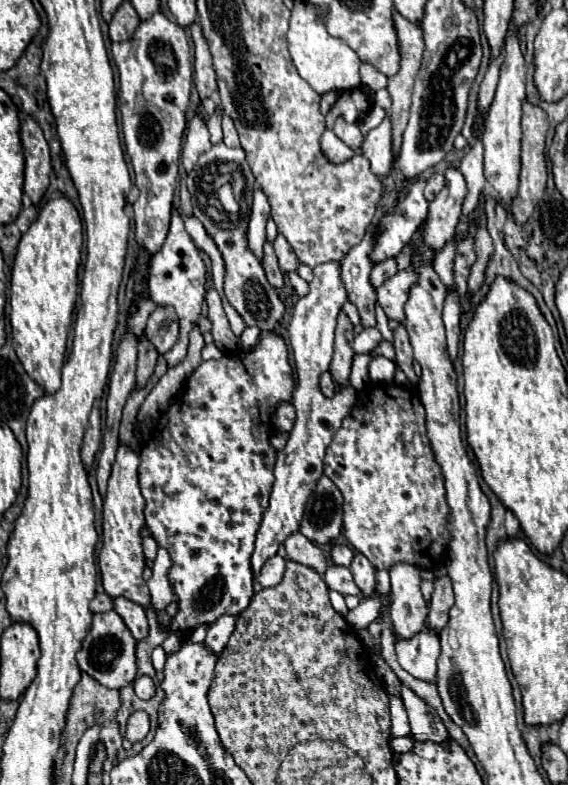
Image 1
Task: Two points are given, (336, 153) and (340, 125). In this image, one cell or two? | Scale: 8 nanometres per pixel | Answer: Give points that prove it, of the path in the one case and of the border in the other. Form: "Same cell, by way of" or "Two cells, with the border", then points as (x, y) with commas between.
Two cells, with the border (334, 129), (336, 135), (343, 142), (345, 142), (345, 144), (347, 144), (349, 148), (352, 148), (354, 151)

